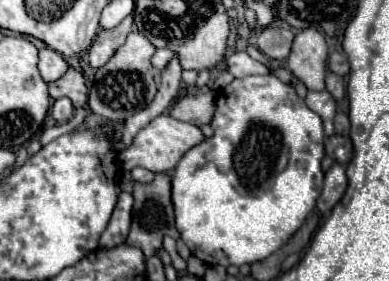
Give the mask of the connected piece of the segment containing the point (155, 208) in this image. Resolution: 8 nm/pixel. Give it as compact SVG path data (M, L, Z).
M162 172L162 174L156 174L154 180L148 184L134 182L132 196L134 196L132 226L130 226L130 234L126 238L126 244L140 248L144 252L144 256L150 258L162 248L164 222L174 222L174 208L172 208L172 198L170 198L170 176Z

